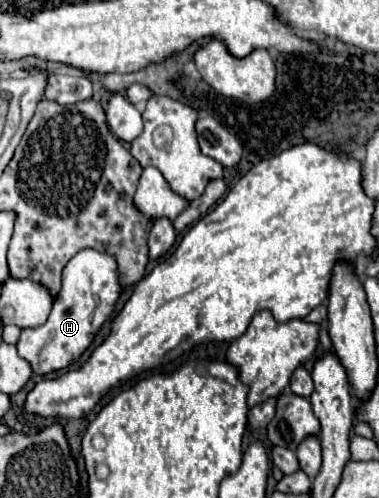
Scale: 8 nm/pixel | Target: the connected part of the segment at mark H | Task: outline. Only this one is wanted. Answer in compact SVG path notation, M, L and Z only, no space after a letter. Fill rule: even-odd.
M91 248L77 252L63 268L63 288L59 298L53 302L53 310L47 322L39 328L21 330L21 338L17 342L19 354L37 374L47 374L69 366L83 354L97 330L111 316L119 294L121 286L117 282L115 258Z

